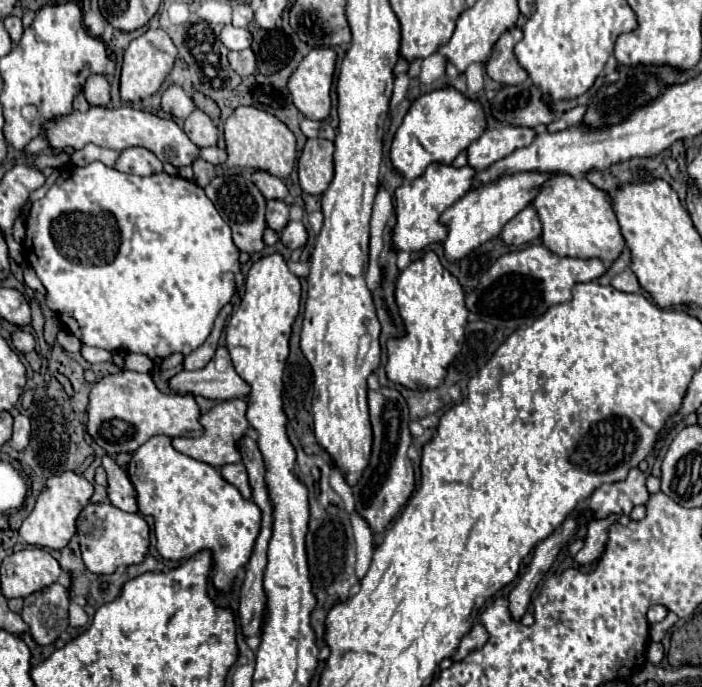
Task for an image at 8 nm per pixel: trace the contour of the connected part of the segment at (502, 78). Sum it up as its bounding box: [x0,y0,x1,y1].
[485,27,529,85]

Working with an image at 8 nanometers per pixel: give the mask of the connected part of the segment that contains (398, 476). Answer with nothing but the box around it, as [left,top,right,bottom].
[353,387,415,535]

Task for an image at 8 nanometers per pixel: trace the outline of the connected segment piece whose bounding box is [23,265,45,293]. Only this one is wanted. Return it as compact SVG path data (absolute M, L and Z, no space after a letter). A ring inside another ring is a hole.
M27 265L25 269L23 269L23 279L25 279L25 283L31 287L31 289L39 289L41 293L45 293L45 287L41 285L41 281L37 279L37 275L35 275L35 271Z

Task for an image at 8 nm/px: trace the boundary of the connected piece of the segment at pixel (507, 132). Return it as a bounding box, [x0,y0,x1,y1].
[467,125,535,171]

